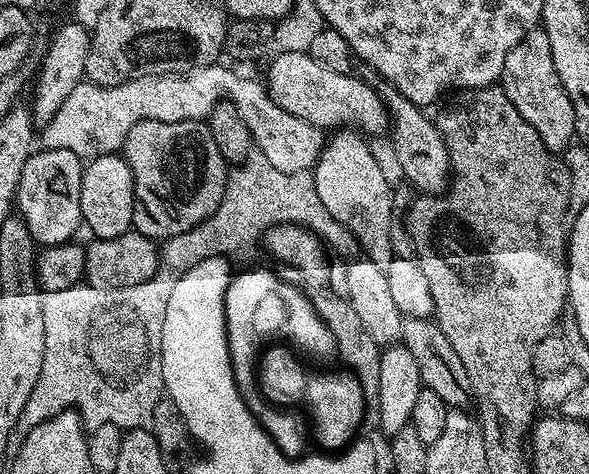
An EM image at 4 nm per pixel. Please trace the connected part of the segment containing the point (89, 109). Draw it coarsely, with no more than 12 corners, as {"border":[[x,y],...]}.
{"border":[[220,65],[82,81],[43,145],[117,153],[142,120],[199,122],[227,100],[255,149],[311,171],[325,131]]}

